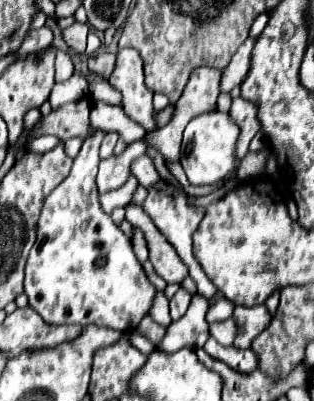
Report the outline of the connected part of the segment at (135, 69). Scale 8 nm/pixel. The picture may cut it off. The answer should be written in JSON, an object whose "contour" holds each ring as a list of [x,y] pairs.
{"contour":[[[119,49],[115,69],[107,79],[111,87],[123,93],[123,111],[145,131],[155,131],[153,91],[143,83],[143,61],[135,49]]]}

